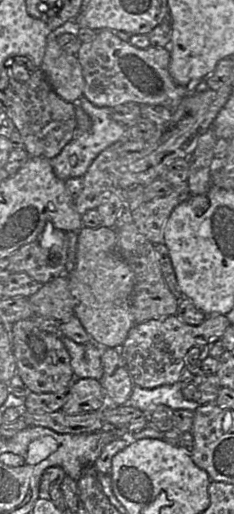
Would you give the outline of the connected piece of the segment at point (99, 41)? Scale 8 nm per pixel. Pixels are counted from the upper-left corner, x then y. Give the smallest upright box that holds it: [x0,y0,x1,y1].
[76,30,189,110]

